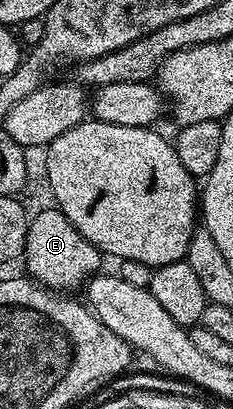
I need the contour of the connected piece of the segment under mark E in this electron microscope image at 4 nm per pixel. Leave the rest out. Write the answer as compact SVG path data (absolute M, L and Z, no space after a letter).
M41 209L29 217L23 262L25 261L26 267L29 268L28 276L38 285L43 285L50 291L80 290L85 282L102 268L101 260L101 250L95 248L83 235L79 235L77 228L60 209Z

